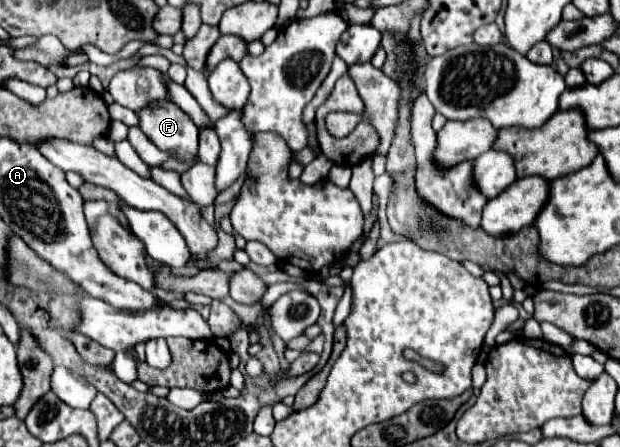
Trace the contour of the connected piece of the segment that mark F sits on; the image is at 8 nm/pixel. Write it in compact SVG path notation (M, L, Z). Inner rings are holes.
M161 102L157 106L147 106L137 116L141 120L141 130L157 148L171 152L173 158L183 162L197 160L199 128L177 104Z

